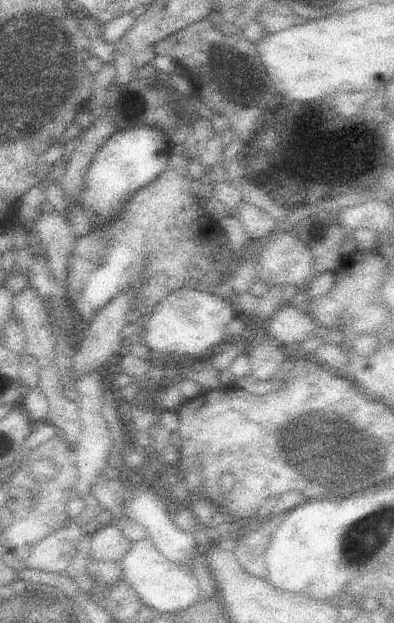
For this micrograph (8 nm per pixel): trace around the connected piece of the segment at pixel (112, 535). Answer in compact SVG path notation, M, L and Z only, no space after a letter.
M116 524L94 530L90 544L91 559L119 563L120 559L126 555L126 551L132 547L133 542L122 535L122 531L116 527Z

